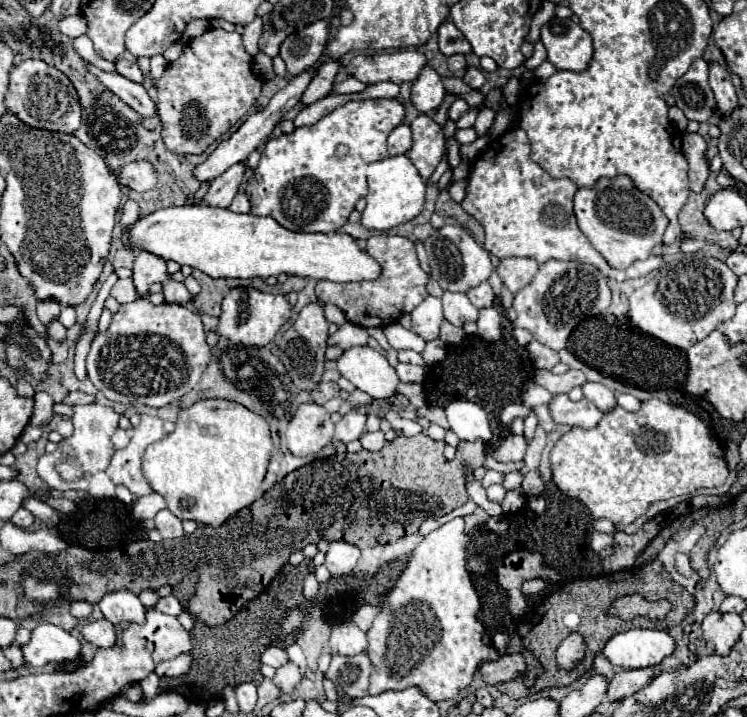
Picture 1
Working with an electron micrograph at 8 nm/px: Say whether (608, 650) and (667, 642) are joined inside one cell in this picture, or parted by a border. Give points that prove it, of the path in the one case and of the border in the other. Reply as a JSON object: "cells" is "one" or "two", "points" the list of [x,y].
{"cells":"one","points":[[637,642]]}

